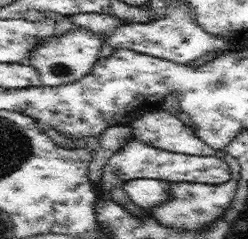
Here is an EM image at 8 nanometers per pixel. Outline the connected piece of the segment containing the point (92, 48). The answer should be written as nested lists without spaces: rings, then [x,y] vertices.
[[[76,27],[65,35],[55,35],[47,38],[42,46],[32,53],[29,63],[42,72],[44,85],[61,87],[70,84],[92,74],[96,65],[100,62],[100,54],[104,48],[105,38],[94,32],[90,27]]]

